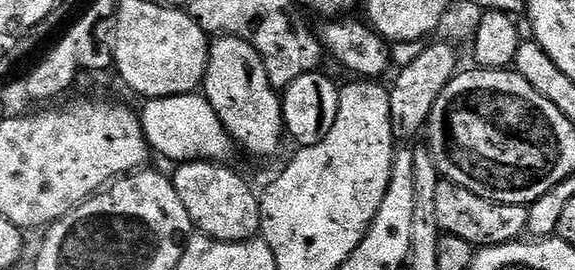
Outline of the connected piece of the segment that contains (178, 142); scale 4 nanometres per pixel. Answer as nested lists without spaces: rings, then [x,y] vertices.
[[[198,92],[177,95],[176,97],[152,97],[141,109],[143,130],[147,143],[156,154],[168,157],[174,163],[188,161],[230,162],[233,142],[223,124],[207,102]]]

